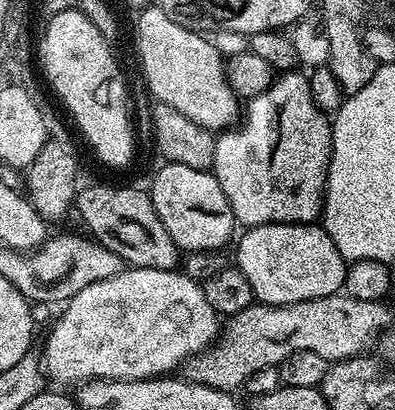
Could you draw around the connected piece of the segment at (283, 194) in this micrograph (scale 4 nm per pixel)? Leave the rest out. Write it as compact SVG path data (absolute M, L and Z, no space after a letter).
M292 69L286 73L280 74L275 82L271 84L268 91L262 91L255 95L246 104L245 110L241 115L241 124L232 126L224 130L215 140L215 166L213 174L224 190L225 197L232 207L232 213L235 215L236 224L244 228L265 225L266 223L315 223L323 214L323 197L327 190L327 166L333 157L331 151L331 131L333 132L333 123L330 118L327 119L319 112L319 107L315 104L315 99L311 96L311 83L302 75L302 70Z

